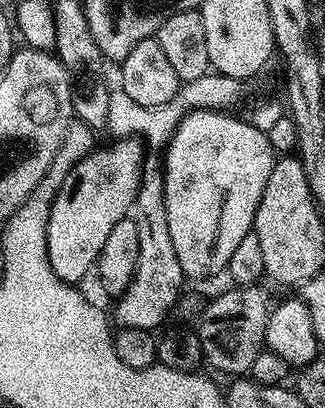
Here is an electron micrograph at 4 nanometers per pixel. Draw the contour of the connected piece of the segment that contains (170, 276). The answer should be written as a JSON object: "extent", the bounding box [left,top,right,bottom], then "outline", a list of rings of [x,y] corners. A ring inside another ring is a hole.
{"extent":[111,163,187,331],"outline":[[[144,163],[141,172],[141,186],[133,201],[131,211],[133,223],[139,228],[139,264],[135,276],[124,294],[116,299],[117,307],[111,310],[111,318],[120,329],[143,328],[156,331],[157,325],[168,316],[177,297],[181,294],[181,285],[187,282],[179,256],[175,256],[175,244],[171,244],[171,228],[167,228],[167,208],[165,207],[165,171],[162,163]]]}

